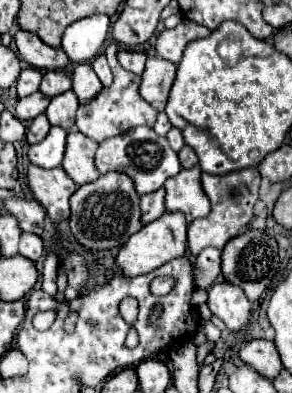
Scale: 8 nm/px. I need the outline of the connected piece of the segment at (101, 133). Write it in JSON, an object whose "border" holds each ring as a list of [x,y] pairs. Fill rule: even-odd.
{"border":[[[113,42],[111,46],[105,48],[109,66],[113,70],[113,84],[103,88],[89,104],[79,106],[79,110],[77,110],[77,122],[75,122],[77,130],[83,132],[87,138],[95,140],[97,144],[101,144],[107,138],[119,136],[135,126],[153,126],[155,116],[157,116],[157,110],[153,110],[153,106],[149,106],[149,102],[145,102],[139,94],[141,76],[129,74],[125,68],[121,68],[121,64],[117,62],[117,50],[119,50],[117,42]]]}

